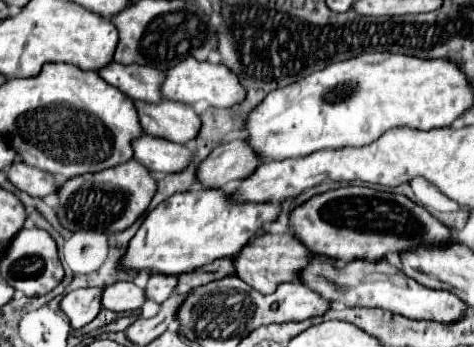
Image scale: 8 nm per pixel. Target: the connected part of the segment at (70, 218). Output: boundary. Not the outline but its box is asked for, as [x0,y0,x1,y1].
[56,160,156,234]

